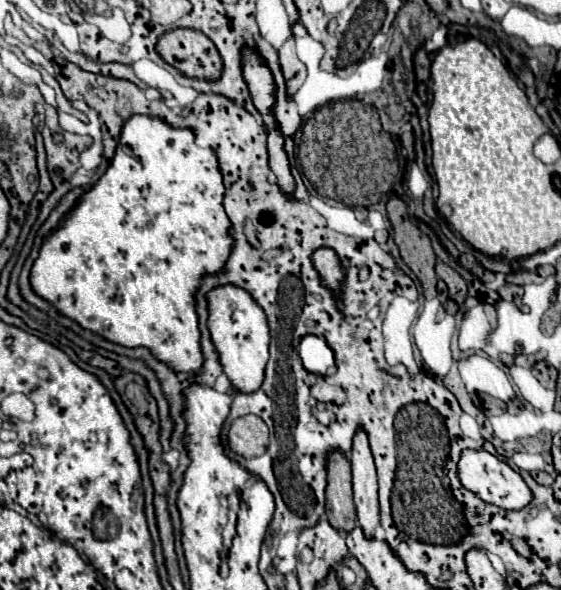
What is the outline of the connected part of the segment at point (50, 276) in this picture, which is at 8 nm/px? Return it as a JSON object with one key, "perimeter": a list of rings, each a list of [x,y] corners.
{"perimeter":[[[133,115],[123,127],[123,133],[121,133],[121,139],[117,145],[117,153],[115,153],[111,165],[107,167],[105,175],[81,197],[79,205],[63,219],[59,229],[45,239],[45,243],[39,251],[39,257],[33,265],[33,271],[31,271],[31,285],[33,285],[35,293],[41,295],[43,299],[51,301],[63,315],[71,317],[81,327],[91,329],[113,343],[119,343],[125,347],[143,345],[143,347],[151,349],[159,361],[167,363],[175,371],[183,371],[183,373],[195,371],[197,365],[201,365],[201,361],[203,361],[201,351],[199,351],[199,329],[197,329],[197,313],[195,313],[193,295],[199,289],[199,281],[205,273],[217,273],[225,267],[225,261],[227,261],[227,257],[231,253],[231,245],[233,245],[233,239],[229,237],[231,221],[227,219],[227,215],[223,211],[223,191],[225,189],[223,189],[223,179],[221,179],[221,173],[217,167],[217,157],[211,149],[197,147],[193,139],[195,139],[193,131],[189,131],[189,129],[175,129],[157,117]]]}

